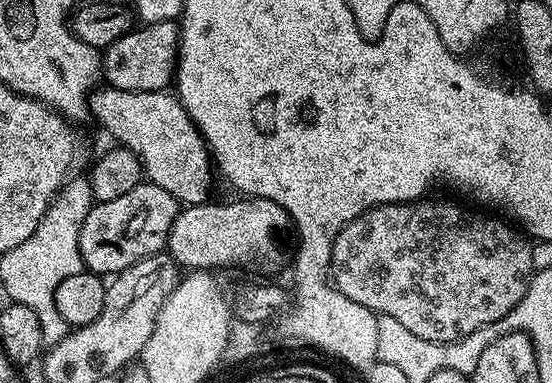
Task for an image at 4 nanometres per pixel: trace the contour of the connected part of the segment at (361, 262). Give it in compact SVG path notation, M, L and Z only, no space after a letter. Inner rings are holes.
M426 201L397 202L365 210L336 236L328 274L334 289L355 307L400 320L400 324L404 324L412 336L420 336L420 340L455 342L457 338L506 318L508 312L520 304L536 273L532 264L532 245L501 217L485 218L454 202Z

